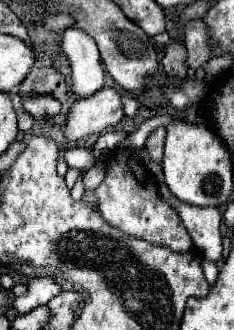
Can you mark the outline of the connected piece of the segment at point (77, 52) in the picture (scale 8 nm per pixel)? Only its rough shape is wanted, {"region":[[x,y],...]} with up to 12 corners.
{"region":[[77,28],[63,32],[73,94],[103,88],[95,40]]}

